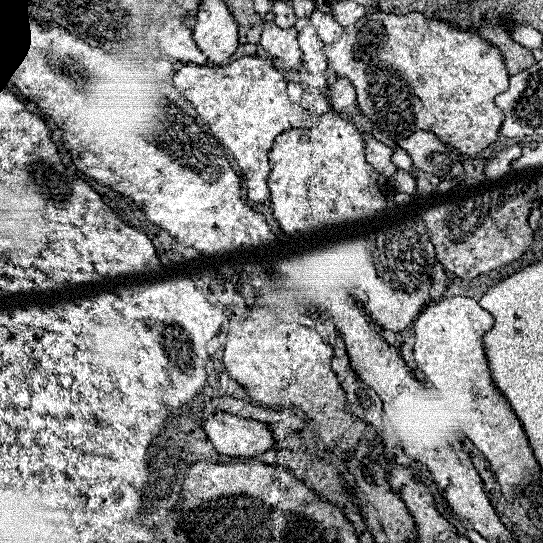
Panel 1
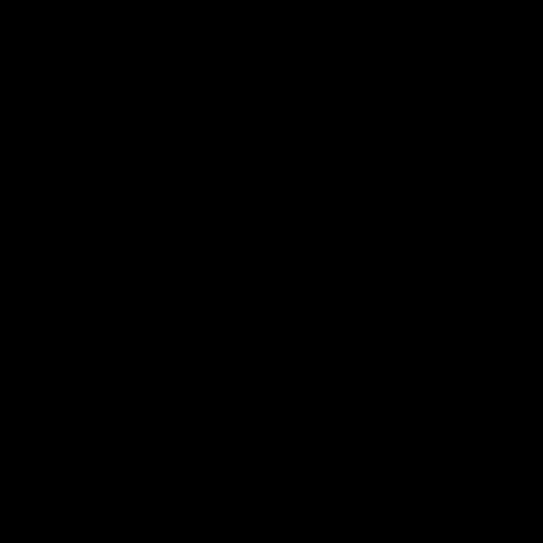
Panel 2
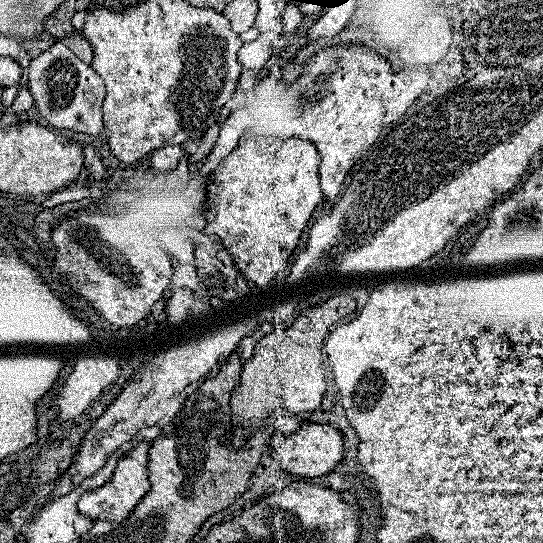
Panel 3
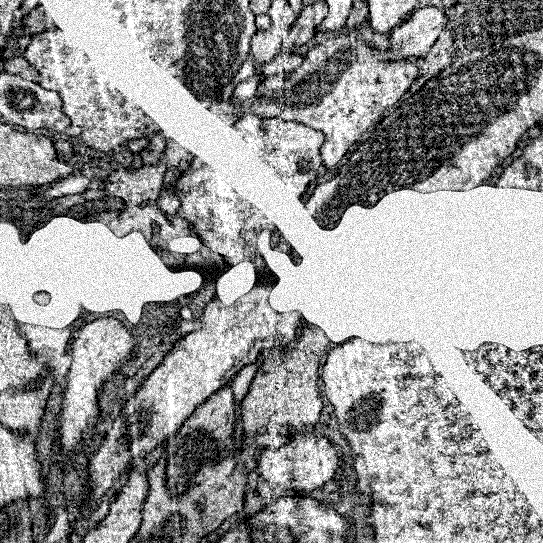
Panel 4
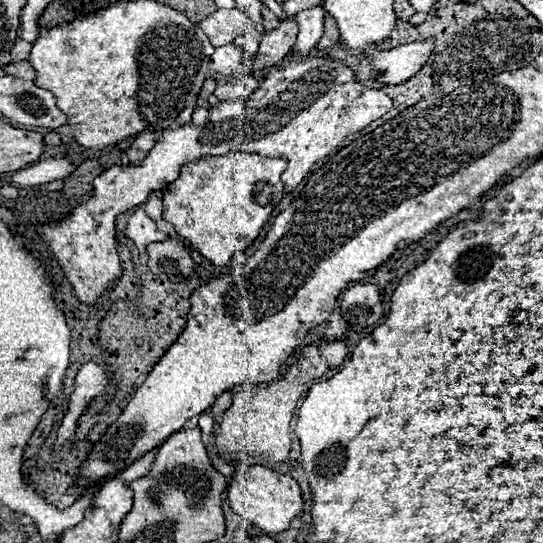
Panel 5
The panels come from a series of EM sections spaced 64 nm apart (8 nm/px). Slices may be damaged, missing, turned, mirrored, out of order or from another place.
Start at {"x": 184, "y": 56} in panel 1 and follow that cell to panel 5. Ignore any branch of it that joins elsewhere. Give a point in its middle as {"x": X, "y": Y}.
{"x": 397, "y": 67}

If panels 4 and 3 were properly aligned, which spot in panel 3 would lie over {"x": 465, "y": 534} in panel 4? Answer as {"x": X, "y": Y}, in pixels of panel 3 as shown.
{"x": 454, "y": 523}

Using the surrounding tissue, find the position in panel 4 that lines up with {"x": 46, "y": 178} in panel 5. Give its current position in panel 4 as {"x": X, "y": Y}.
{"x": 81, "y": 189}

